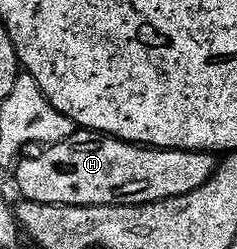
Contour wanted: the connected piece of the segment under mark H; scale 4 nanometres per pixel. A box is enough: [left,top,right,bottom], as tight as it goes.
[17,130,220,206]

